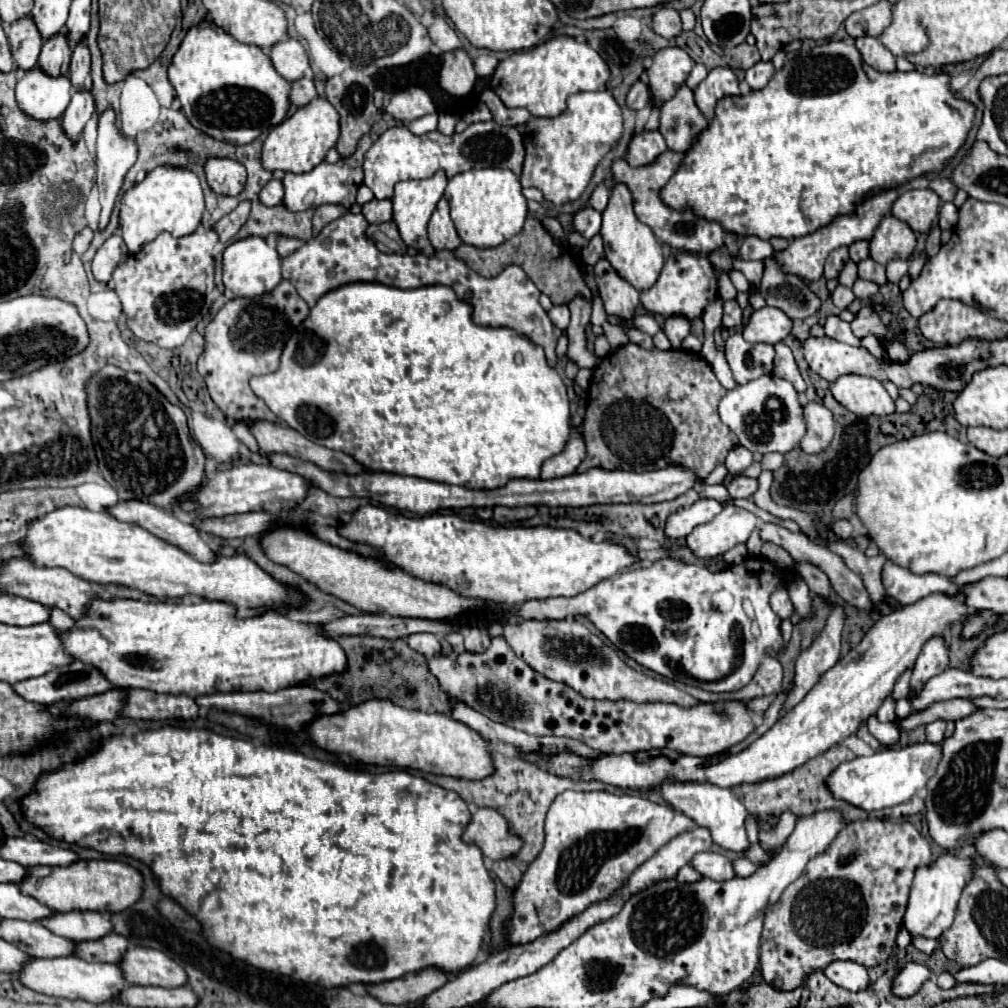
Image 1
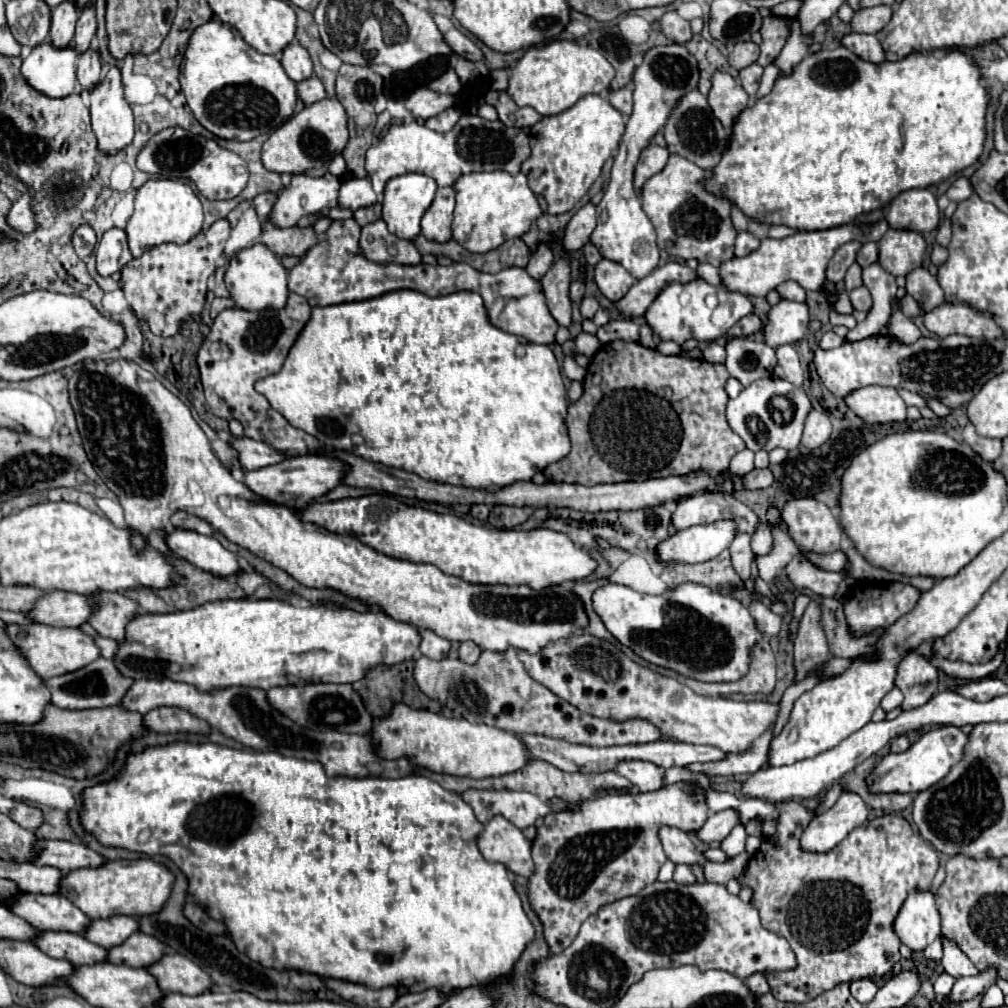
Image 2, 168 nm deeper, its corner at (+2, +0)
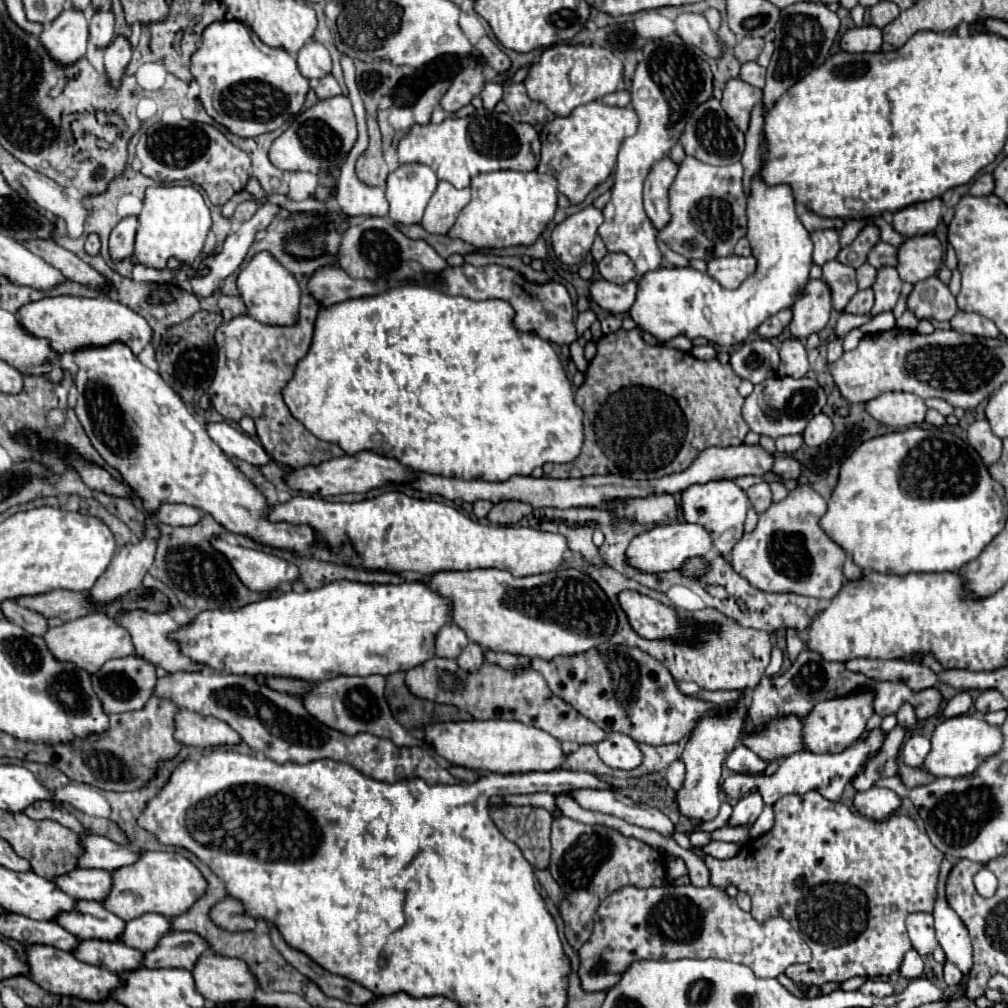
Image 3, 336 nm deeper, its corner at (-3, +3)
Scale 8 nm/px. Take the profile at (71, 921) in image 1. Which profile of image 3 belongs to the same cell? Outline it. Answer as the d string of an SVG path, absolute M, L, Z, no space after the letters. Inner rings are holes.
M143 914L143 916L127 922L127 930L125 930L121 942L131 948L147 952L167 932L171 932L171 918L161 916L161 914Z

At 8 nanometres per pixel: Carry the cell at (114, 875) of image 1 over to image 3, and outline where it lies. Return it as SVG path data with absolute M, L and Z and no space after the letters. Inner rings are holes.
M143 852L143 856L131 864L113 872L113 888L103 906L123 920L139 918L147 912L175 918L185 914L207 890L207 880L199 868L179 852Z

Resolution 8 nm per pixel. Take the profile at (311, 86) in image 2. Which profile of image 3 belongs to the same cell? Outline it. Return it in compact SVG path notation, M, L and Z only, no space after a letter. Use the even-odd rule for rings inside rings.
M329 74L329 76L325 76L325 78L319 80L315 92L317 92L317 96L319 96L321 100L323 100L323 98L333 98L333 96L339 96L339 94L341 94L341 86L339 86L337 80Z

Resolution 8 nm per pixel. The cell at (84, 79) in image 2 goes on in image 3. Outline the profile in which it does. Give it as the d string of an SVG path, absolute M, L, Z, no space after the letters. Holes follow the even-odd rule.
M95 10L89 24L91 42L95 46L107 46L115 38L113 26L115 26L115 14L111 10Z

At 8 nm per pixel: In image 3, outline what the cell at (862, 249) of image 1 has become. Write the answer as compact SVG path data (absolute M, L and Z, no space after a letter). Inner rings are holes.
M879 242L871 252L869 252L869 260L871 266L875 268L883 268L883 266L897 266L897 248L887 244L887 242Z

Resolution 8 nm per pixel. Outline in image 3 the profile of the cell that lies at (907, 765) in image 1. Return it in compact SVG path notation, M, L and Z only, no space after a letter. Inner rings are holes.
M969 714L947 718L935 728L931 736L931 752L923 764L923 770L931 772L933 776L951 776L951 778L969 776L991 754L997 754L1001 746L1003 746L1003 732L999 726Z

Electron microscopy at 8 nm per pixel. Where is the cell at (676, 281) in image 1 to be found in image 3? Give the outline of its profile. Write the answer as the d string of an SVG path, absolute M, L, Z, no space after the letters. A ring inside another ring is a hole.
M593 280L589 286L589 294L595 304L599 304L603 310L609 310L613 314L623 314L631 308L637 294L637 282L625 282L625 284L611 284L607 280Z

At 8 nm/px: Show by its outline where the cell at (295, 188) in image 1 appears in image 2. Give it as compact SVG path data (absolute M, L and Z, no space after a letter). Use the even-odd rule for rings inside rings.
M324 173L322 177L292 175L292 183L278 193L270 221L276 227L292 227L302 217L338 207L338 189L344 177Z

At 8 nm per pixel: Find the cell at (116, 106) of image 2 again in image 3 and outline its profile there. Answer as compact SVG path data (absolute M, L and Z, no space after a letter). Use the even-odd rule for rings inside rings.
M115 36L111 46L105 48L105 72L113 86L119 86L119 78L125 74L125 66L131 60L131 42L125 36Z

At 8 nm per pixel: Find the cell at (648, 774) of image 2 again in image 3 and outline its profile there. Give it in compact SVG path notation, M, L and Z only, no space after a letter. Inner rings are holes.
M609 732L603 742L597 744L601 760L611 768L631 770L641 764L641 750L637 742L621 732Z

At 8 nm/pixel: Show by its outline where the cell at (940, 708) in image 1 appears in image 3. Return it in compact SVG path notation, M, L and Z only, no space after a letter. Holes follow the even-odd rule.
M877 728L869 734L867 740L857 740L853 746L849 746L847 750L839 752L839 754L811 754L811 752L795 752L791 756L787 756L781 764L779 764L779 770L773 774L773 776L765 776L765 774L731 774L723 784L723 792L729 796L729 798L743 798L745 794L749 794L753 790L753 786L761 792L765 804L775 804L781 796L785 794L805 794L805 792L811 792L811 790L817 790L821 792L827 800L833 800L837 802L843 794L843 788L853 780L853 776L859 772L861 764L865 764L865 758L871 754L871 752L877 752L881 748L885 740L885 734Z

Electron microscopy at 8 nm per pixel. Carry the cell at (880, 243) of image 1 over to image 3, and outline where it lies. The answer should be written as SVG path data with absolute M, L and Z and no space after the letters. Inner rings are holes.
M933 234L907 238L899 248L897 272L903 282L921 282L941 268L943 244Z

